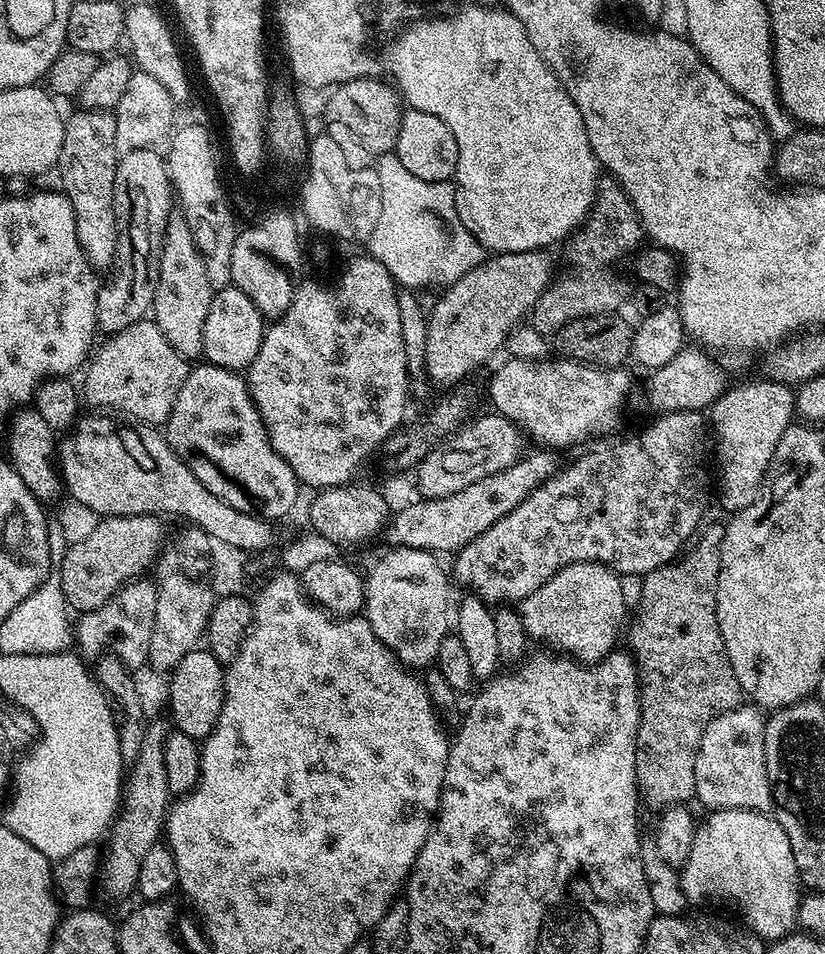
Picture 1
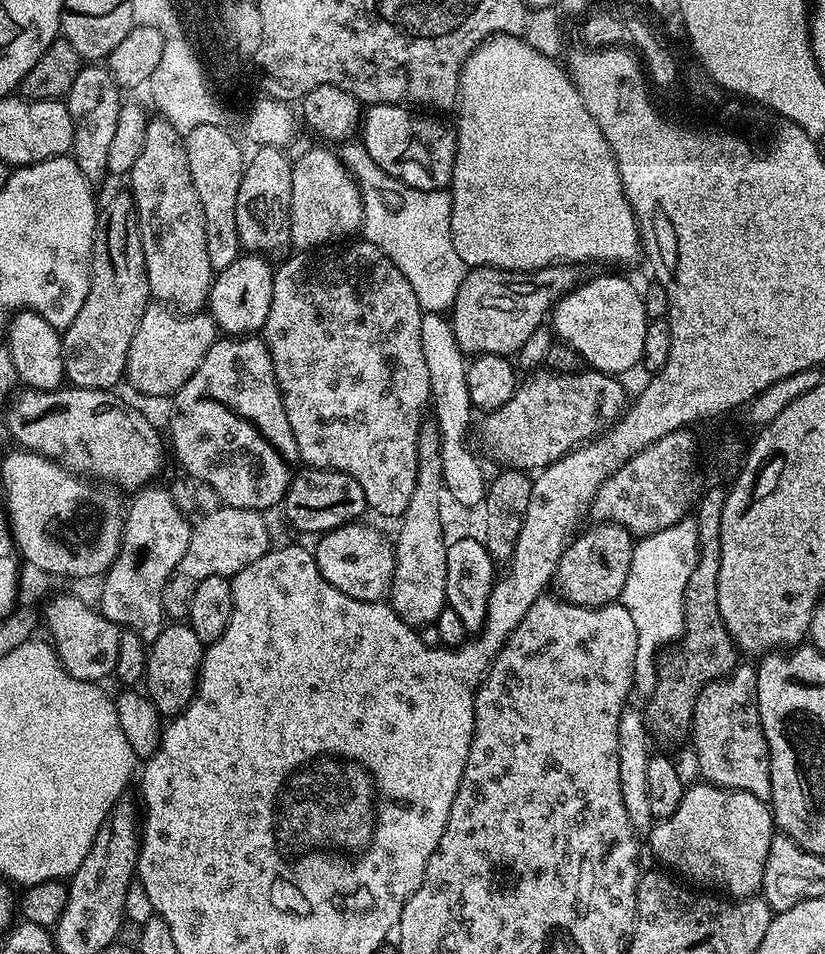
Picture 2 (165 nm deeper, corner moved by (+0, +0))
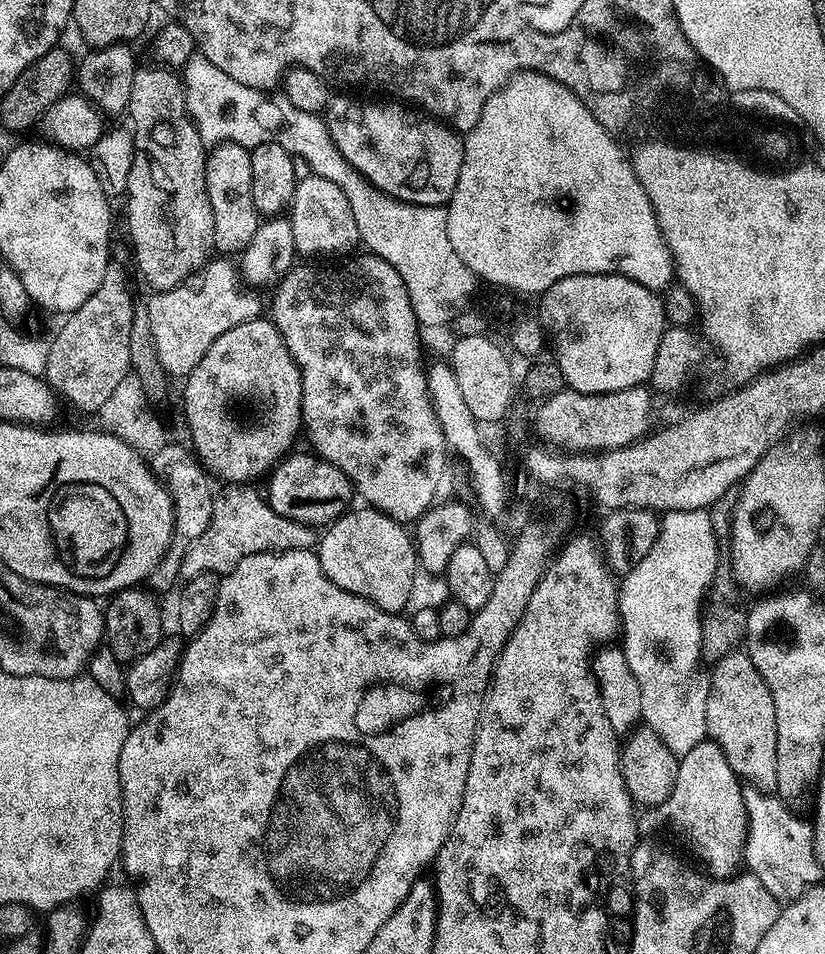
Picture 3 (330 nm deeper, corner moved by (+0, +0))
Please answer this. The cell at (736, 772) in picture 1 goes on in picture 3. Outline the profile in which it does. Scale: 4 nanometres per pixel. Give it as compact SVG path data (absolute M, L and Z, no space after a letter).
M733 650L711 665L706 702L707 739L713 740L726 754L726 762L735 770L741 781L747 782L759 792L775 793L778 786L778 722L774 710L774 698L770 698L770 686L758 674L747 651Z

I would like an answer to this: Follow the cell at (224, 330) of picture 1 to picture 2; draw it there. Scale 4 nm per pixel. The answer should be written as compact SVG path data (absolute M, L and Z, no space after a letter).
M242 254L230 262L230 266L215 273L206 308L221 333L235 338L251 336L263 329L266 314L270 314L270 298L274 294L274 268L264 260L267 259L260 254Z

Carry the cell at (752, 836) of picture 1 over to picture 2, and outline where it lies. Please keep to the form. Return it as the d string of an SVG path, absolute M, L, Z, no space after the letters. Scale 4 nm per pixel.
M697 782L689 784L678 802L678 810L665 820L656 820L646 833L648 848L669 869L680 868L684 876L697 880L700 884L725 884L731 895L747 898L757 895L764 887L766 858L770 854L770 842L774 835L772 809L765 801L754 798L749 792L739 792L733 788L720 788L717 784Z

